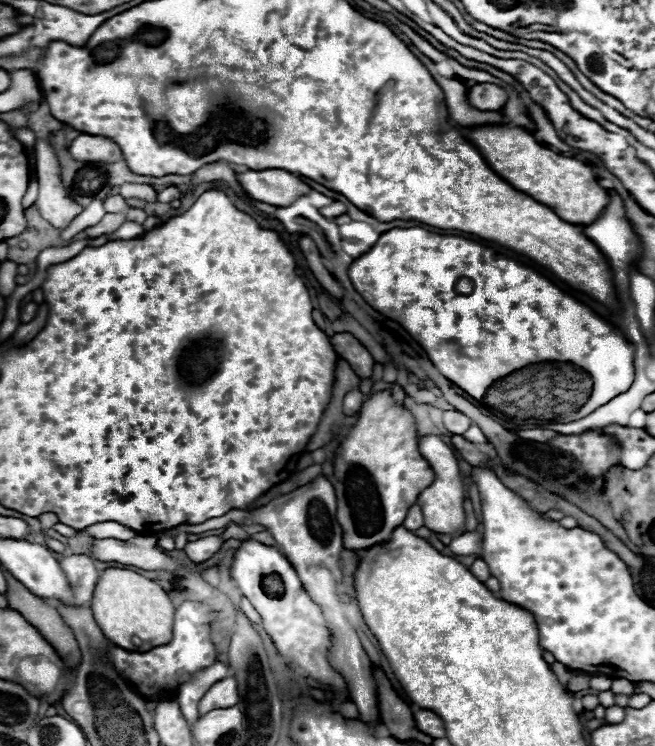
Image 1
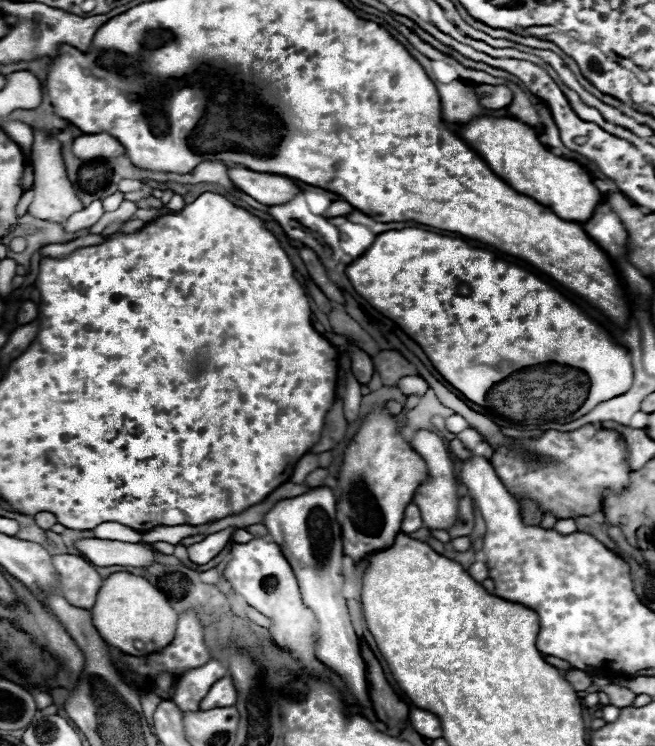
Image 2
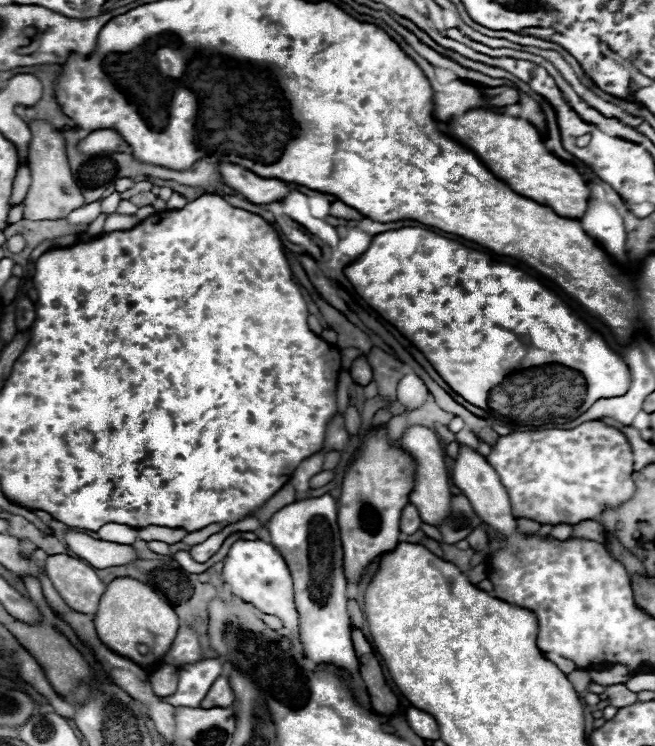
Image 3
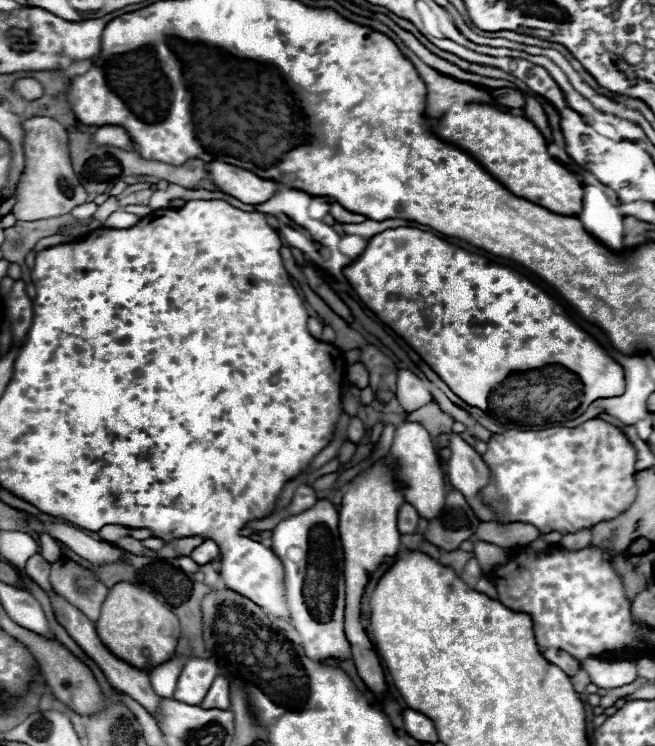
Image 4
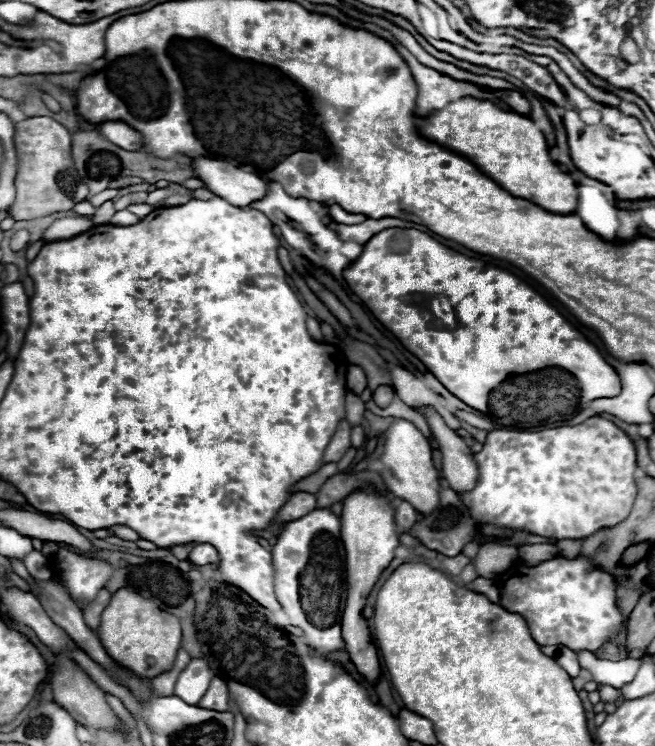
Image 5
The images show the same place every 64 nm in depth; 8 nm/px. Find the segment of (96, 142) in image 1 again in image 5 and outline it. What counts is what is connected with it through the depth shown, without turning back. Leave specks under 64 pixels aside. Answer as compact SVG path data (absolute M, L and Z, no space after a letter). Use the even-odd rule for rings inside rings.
M104 122L104 124L100 124L100 134L108 142L120 146L122 150L134 152L134 150L140 150L142 148L140 134L134 128L126 126L124 122Z

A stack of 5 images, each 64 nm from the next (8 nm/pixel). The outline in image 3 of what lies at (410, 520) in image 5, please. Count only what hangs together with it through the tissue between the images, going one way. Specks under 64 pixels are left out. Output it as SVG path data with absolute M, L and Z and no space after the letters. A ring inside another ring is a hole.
M412 504L404 506L402 518L400 518L400 530L402 530L402 534L414 534L416 530L420 530L420 526L422 526L422 518L420 518L416 506L412 506Z

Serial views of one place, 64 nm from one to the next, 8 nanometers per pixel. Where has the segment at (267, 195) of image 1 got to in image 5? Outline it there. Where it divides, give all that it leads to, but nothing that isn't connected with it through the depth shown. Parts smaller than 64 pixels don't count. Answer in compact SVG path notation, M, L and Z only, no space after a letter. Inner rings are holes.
M194 158L194 170L206 188L234 206L248 206L268 194L268 182L252 172L244 172L228 162Z

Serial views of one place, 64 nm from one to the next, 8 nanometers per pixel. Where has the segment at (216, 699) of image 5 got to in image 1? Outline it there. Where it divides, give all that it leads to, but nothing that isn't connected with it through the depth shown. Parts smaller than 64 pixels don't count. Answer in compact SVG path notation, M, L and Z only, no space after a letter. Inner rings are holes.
M228 676L224 680L218 680L210 686L210 690L202 696L200 704L198 704L198 714L204 716L208 714L210 710L216 710L216 708L230 708L230 706L236 706L240 700L238 696L238 682L234 676Z

